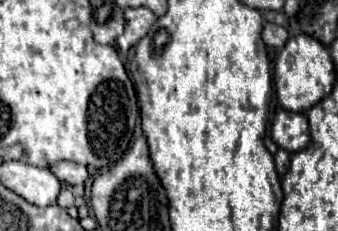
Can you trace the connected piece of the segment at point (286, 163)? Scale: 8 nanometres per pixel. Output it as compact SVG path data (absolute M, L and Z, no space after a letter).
M278 149L274 155L274 163L276 163L276 171L280 177L286 175L288 167L290 167L290 153L286 153L284 149Z

